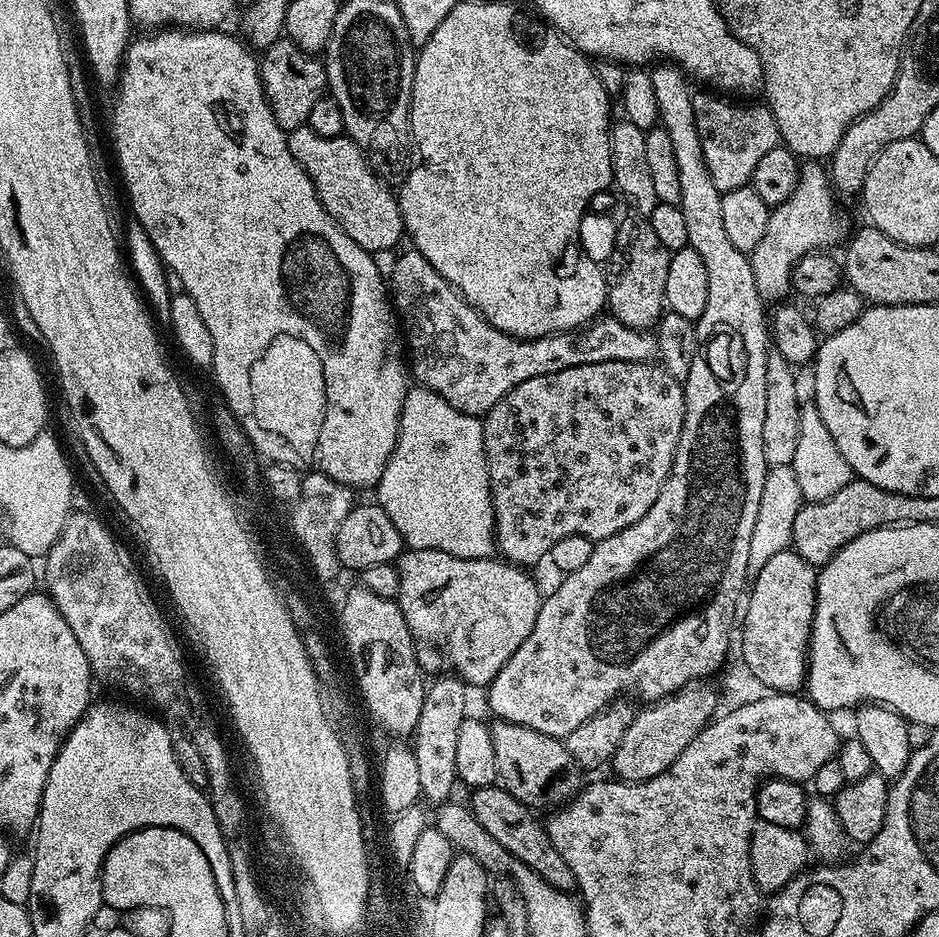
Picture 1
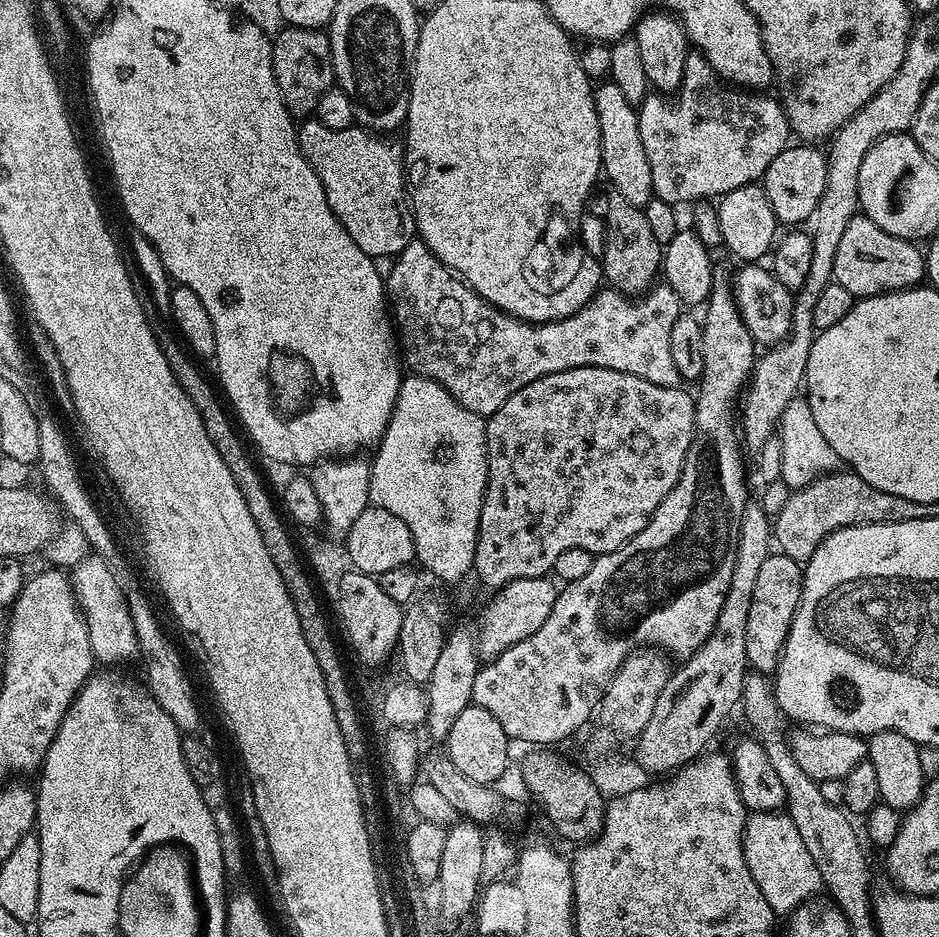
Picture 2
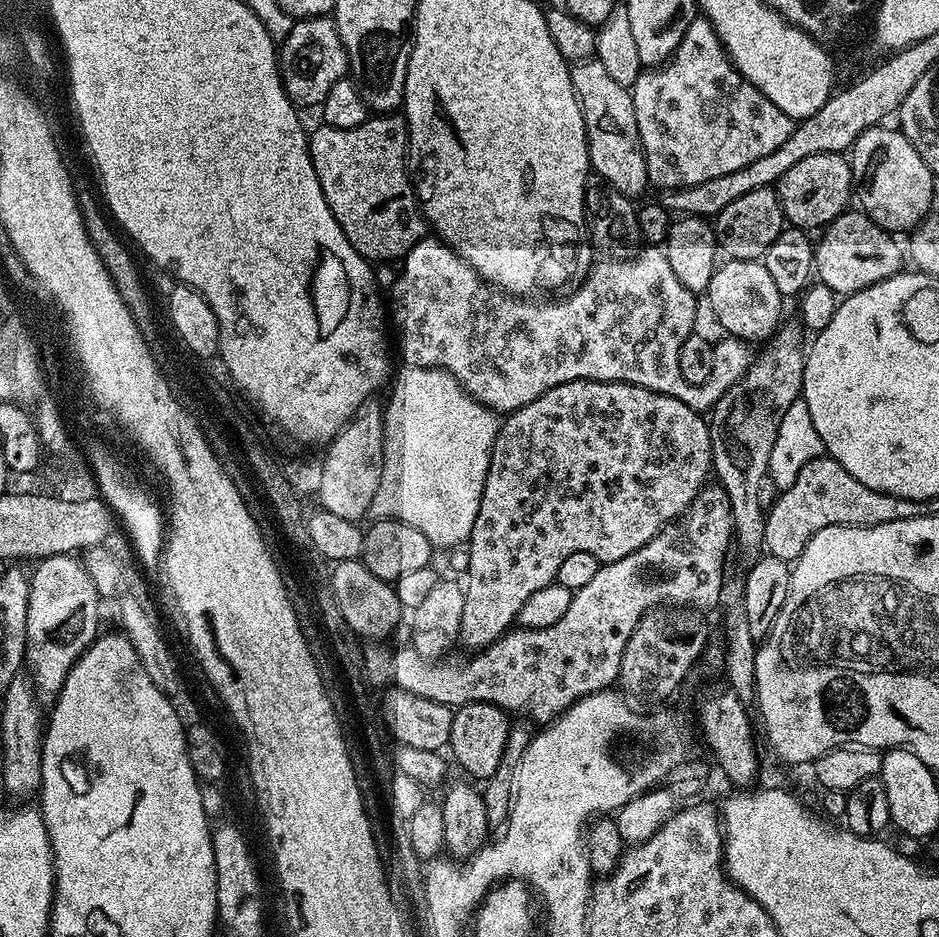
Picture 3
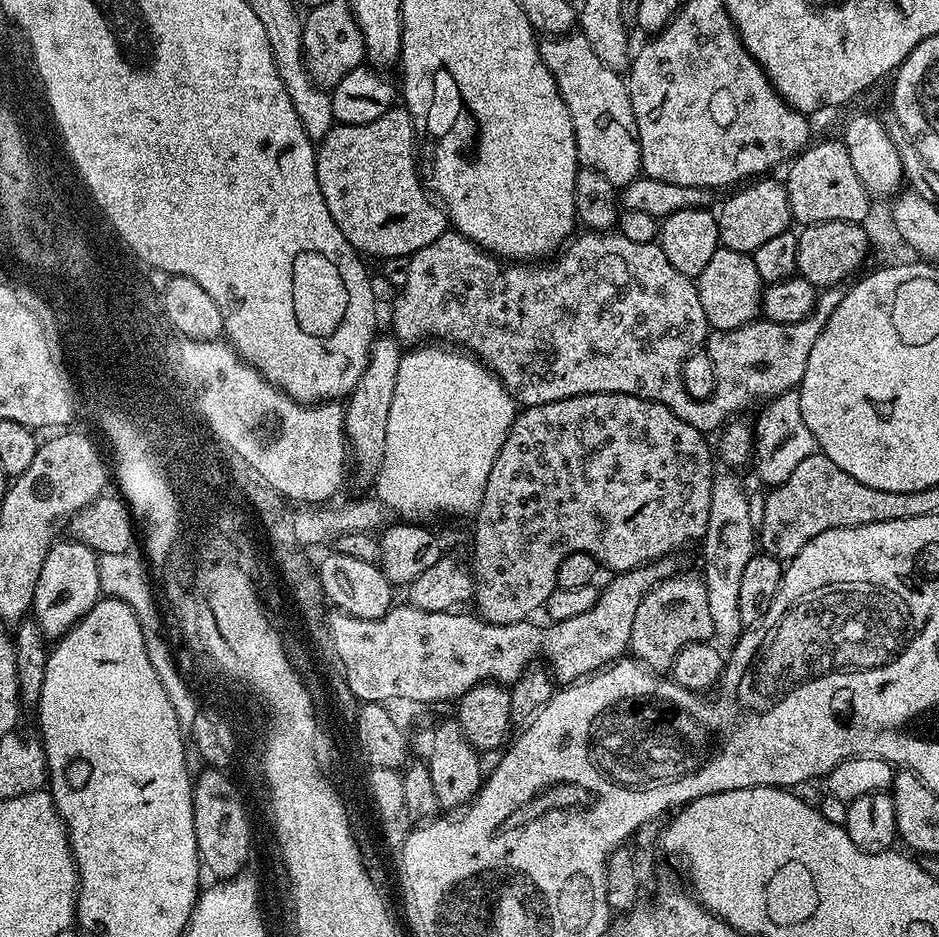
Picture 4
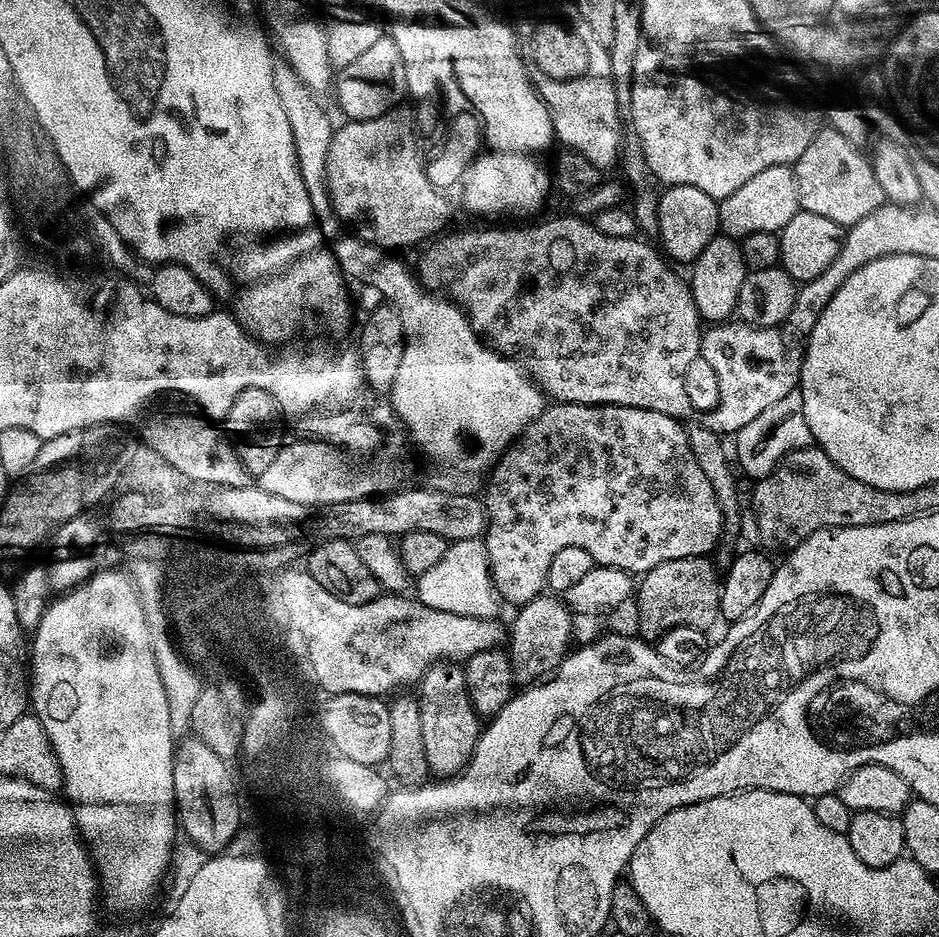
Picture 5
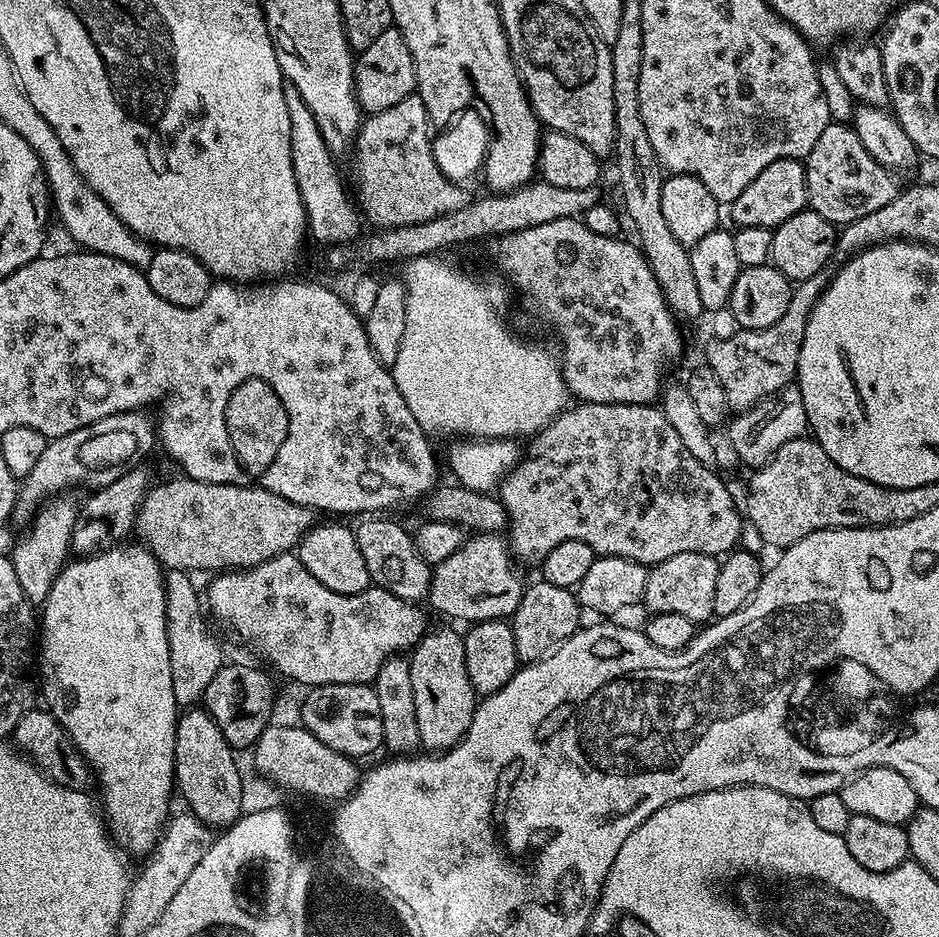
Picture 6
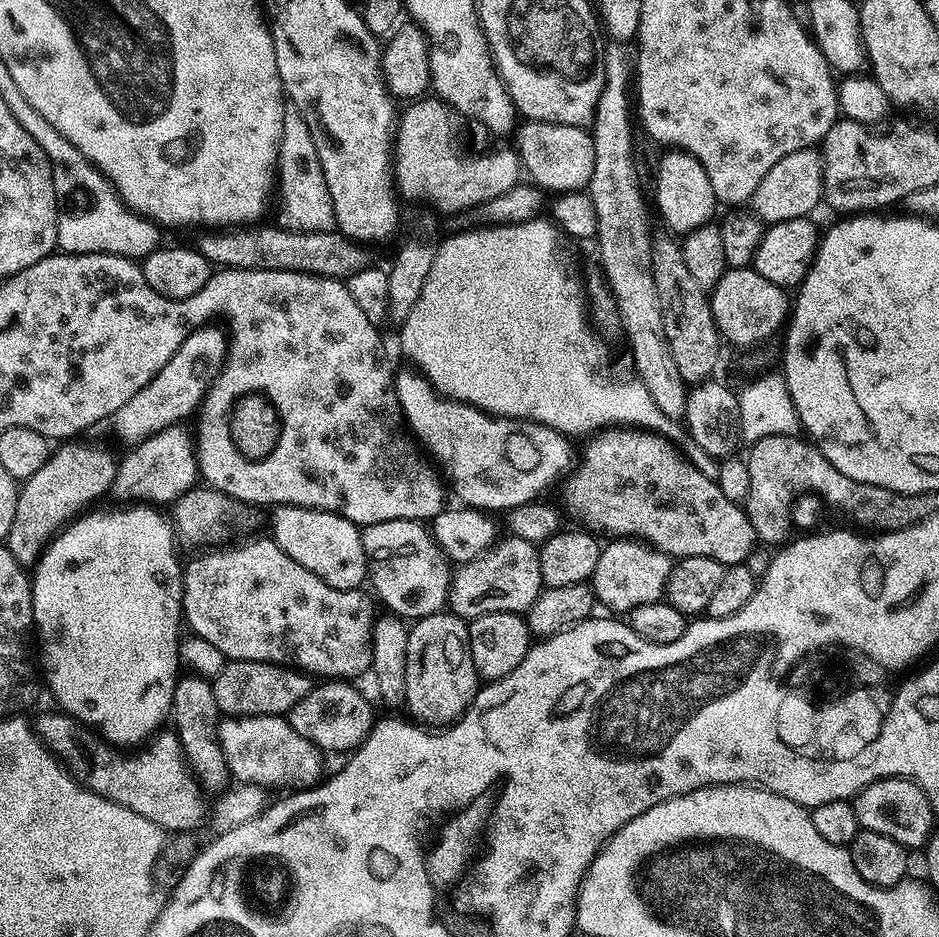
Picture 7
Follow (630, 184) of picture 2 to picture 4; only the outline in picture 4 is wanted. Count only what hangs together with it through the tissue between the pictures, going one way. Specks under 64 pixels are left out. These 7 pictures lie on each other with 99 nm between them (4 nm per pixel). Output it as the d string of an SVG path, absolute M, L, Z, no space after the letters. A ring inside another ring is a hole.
M561 34L544 38L539 41L539 46L544 65L556 80L558 90L570 110L570 118L574 122L576 155L579 163L585 168L598 170L598 174L602 174L602 178L606 178L618 190L623 190L630 182L634 182L642 172L638 126L634 118L625 77L619 72L610 70L610 66L602 66L598 54L594 54L594 50L590 50L590 42L586 42L586 38L582 35Z

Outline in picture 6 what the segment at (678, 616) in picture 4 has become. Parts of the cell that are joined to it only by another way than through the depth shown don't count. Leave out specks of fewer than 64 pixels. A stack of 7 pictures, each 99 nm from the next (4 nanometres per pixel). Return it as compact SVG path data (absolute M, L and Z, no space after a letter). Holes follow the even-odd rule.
M697 552L674 554L674 558L651 565L646 578L643 607L648 607L652 614L682 614L689 622L711 621L714 616L714 585L719 569L717 557Z

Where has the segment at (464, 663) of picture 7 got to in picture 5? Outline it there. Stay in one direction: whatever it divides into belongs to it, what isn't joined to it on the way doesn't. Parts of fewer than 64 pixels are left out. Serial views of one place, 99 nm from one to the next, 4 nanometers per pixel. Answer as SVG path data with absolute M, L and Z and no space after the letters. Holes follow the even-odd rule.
M456 662L432 665L418 685L418 699L422 710L422 743L426 745L426 762L431 775L451 778L463 772L472 763L482 731L481 717L477 716L468 697L463 667Z

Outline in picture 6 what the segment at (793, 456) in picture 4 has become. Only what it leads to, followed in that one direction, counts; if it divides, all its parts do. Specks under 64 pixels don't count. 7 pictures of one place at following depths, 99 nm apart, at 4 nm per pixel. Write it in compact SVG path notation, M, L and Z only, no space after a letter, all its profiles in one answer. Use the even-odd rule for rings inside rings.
M795 386L785 387L766 397L759 404L739 413L735 419L727 425L728 440L732 443L733 454L742 463L749 464L752 470L761 468L767 460L771 460L779 448L786 446L786 442L801 439L809 431L806 406L802 406L802 394Z

